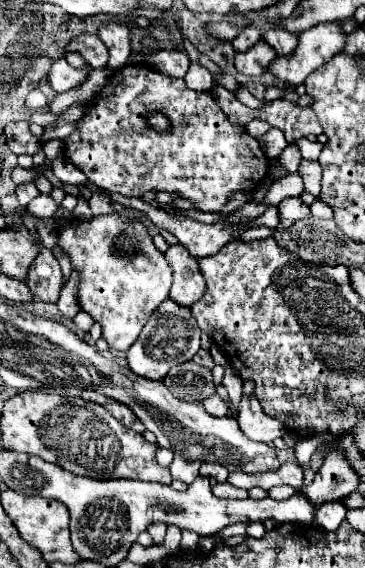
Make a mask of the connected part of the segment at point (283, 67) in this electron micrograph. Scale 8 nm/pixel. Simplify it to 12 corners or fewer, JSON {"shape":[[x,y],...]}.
{"shape":[[342,23],[300,33],[298,47],[268,71],[290,85],[344,51]]}

